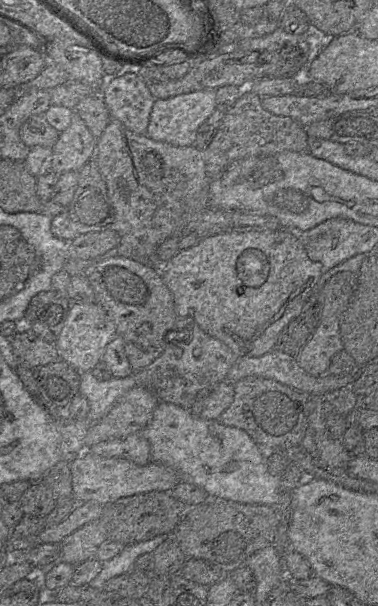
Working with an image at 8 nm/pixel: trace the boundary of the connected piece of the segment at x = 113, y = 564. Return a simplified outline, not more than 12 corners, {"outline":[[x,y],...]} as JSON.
{"outline":[[171,535],[125,546],[102,563],[89,585],[103,590],[109,579],[127,575],[139,556],[152,554]]}

